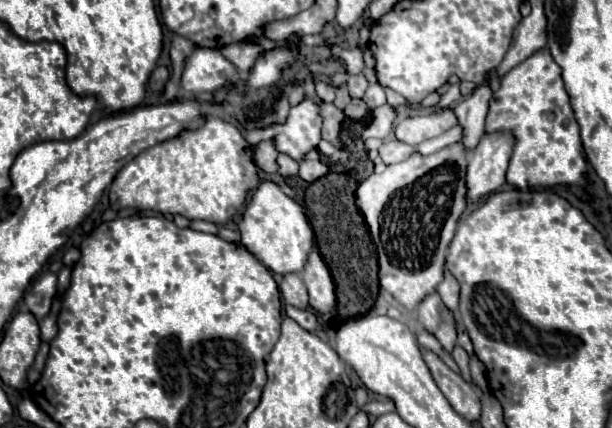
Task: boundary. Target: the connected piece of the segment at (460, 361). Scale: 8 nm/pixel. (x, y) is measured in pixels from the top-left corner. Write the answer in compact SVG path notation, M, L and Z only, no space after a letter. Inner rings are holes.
M459 345L453 349L453 359L455 359L455 363L459 365L461 377L463 377L467 383L471 383L471 373L469 373L469 357L467 357L467 353L465 353Z

